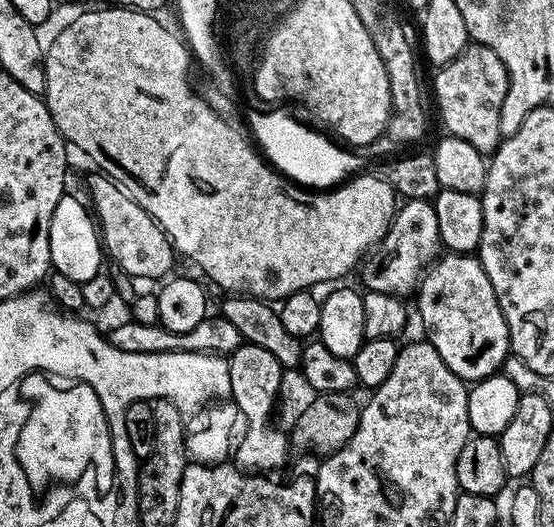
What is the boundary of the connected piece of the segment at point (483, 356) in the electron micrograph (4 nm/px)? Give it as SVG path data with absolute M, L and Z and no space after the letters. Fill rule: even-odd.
M444 253L419 283L419 318L427 329L426 341L437 348L441 360L468 384L498 374L511 354L511 337L501 304L485 276L478 257L470 253Z

